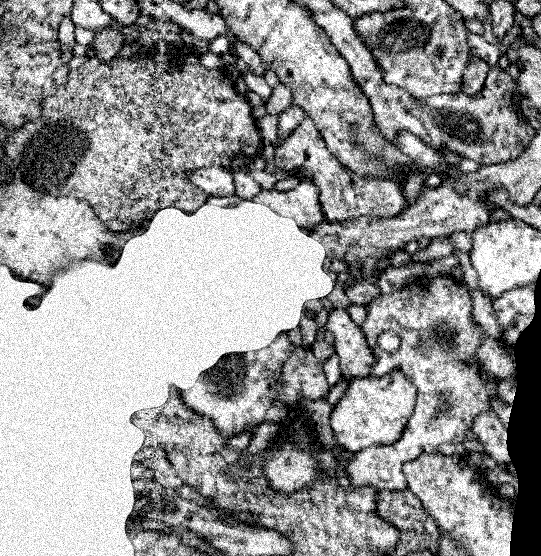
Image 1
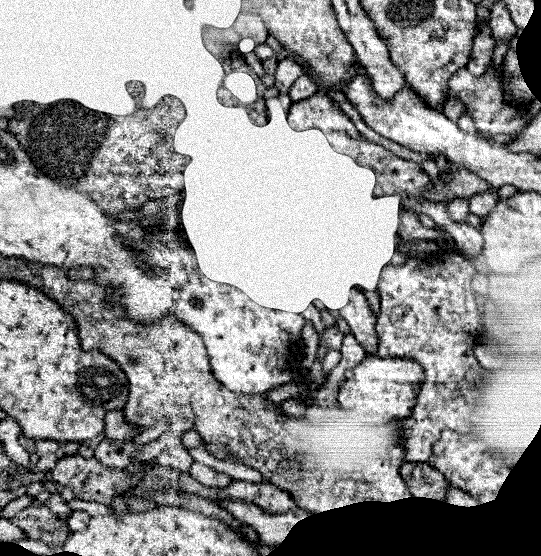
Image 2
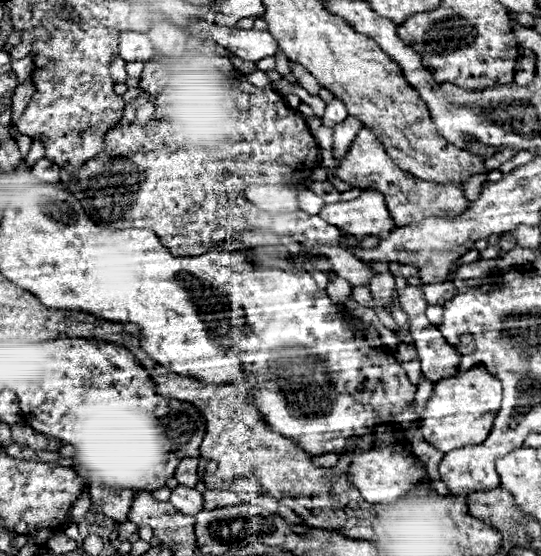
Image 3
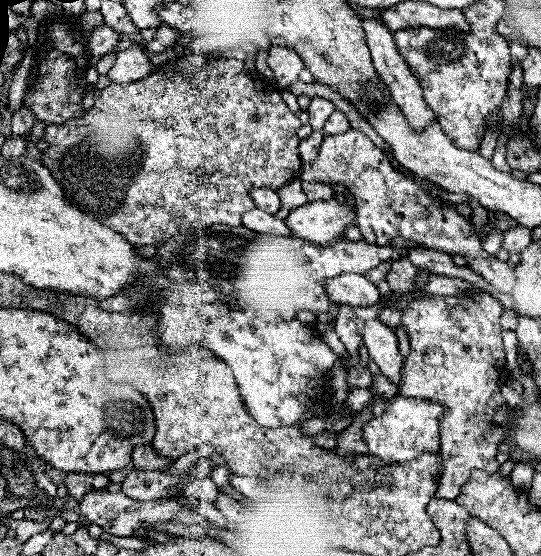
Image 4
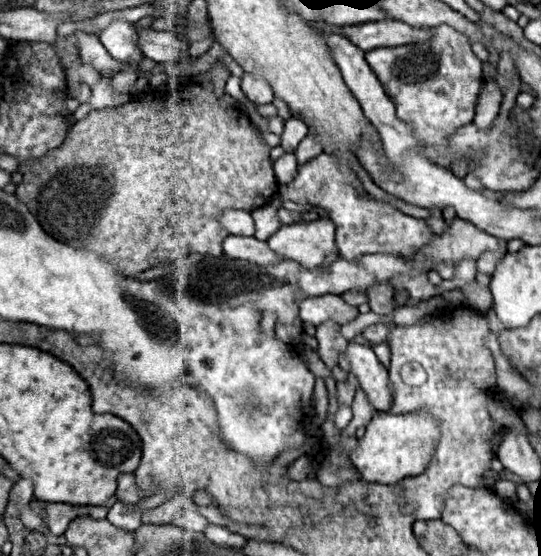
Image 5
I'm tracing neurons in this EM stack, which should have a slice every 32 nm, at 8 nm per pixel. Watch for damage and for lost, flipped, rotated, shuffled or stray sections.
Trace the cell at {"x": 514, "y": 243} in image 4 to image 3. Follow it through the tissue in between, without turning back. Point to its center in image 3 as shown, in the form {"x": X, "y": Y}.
{"x": 529, "y": 237}

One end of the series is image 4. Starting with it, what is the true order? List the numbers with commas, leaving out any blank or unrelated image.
4, 2, 5, 1, 3

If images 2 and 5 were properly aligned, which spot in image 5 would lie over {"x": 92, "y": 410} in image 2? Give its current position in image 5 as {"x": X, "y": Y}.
{"x": 105, "y": 472}

